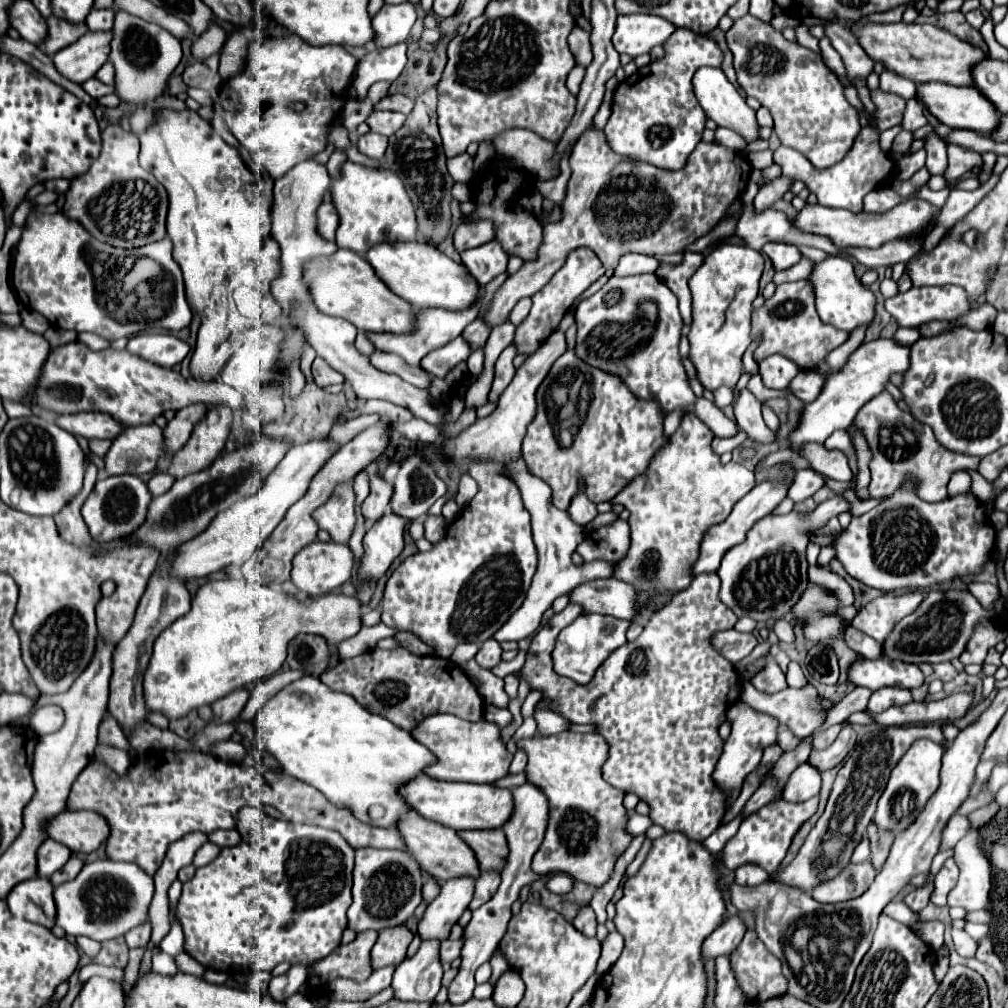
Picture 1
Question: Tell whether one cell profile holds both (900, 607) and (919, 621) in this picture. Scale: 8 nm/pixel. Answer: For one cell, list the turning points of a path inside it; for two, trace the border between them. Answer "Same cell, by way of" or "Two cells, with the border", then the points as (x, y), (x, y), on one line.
Two cells, with the border (891, 635), (899, 621), (902, 621), (907, 615), (911, 615), (911, 613), (917, 610), (917, 607), (923, 602), (925, 593)

